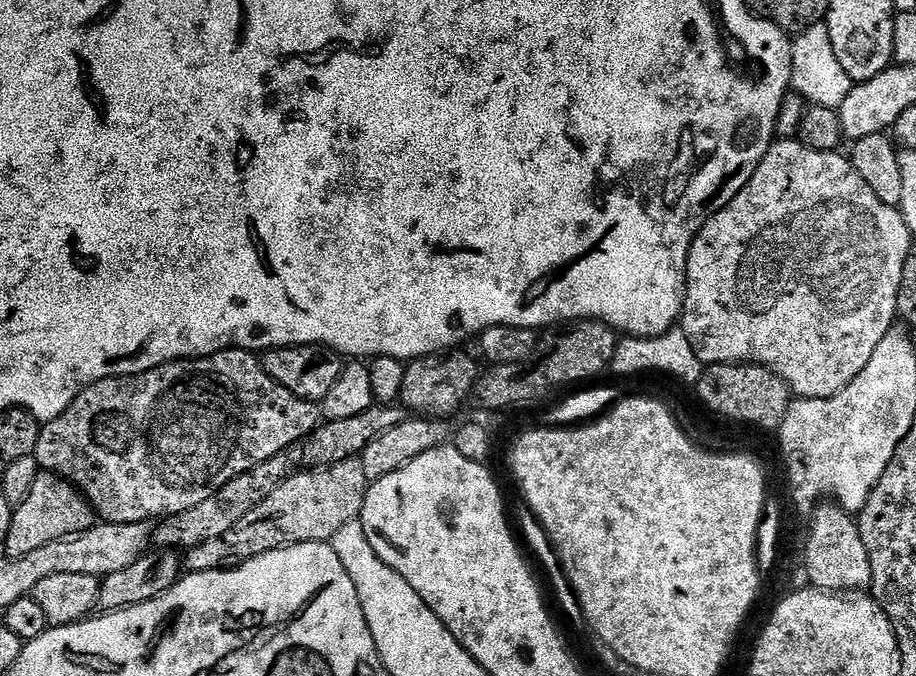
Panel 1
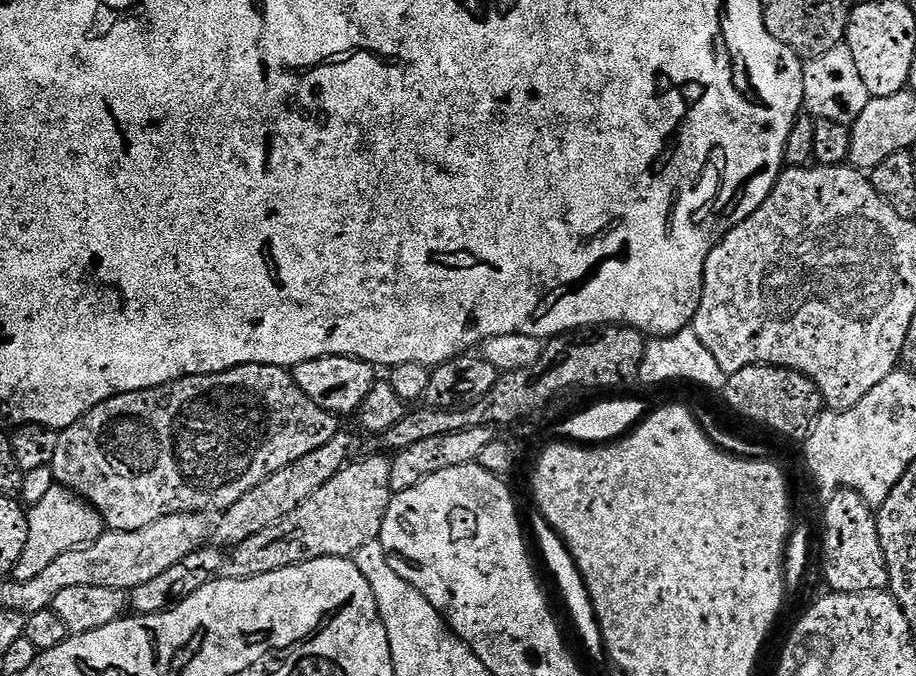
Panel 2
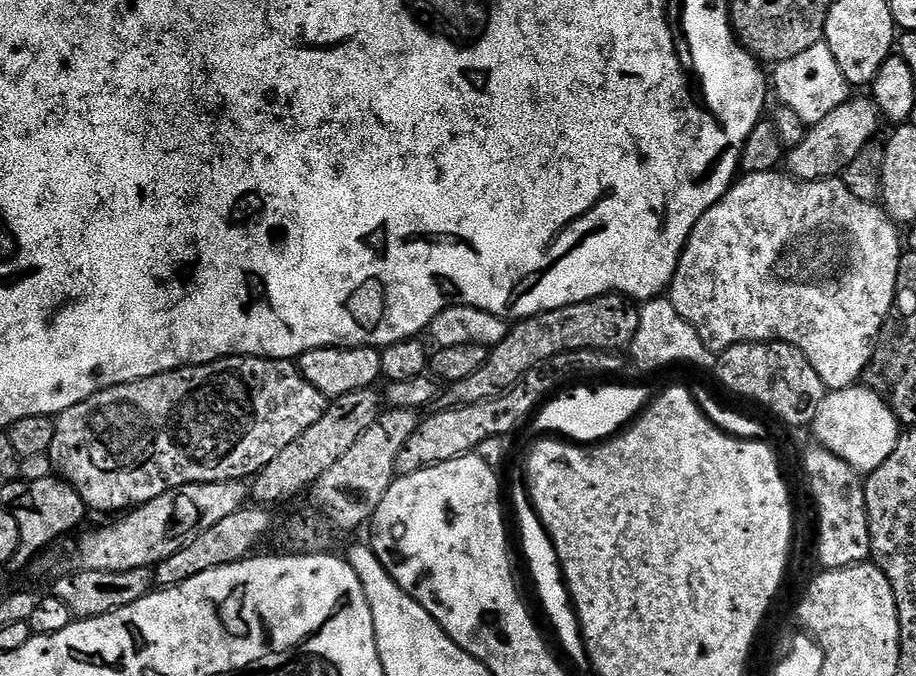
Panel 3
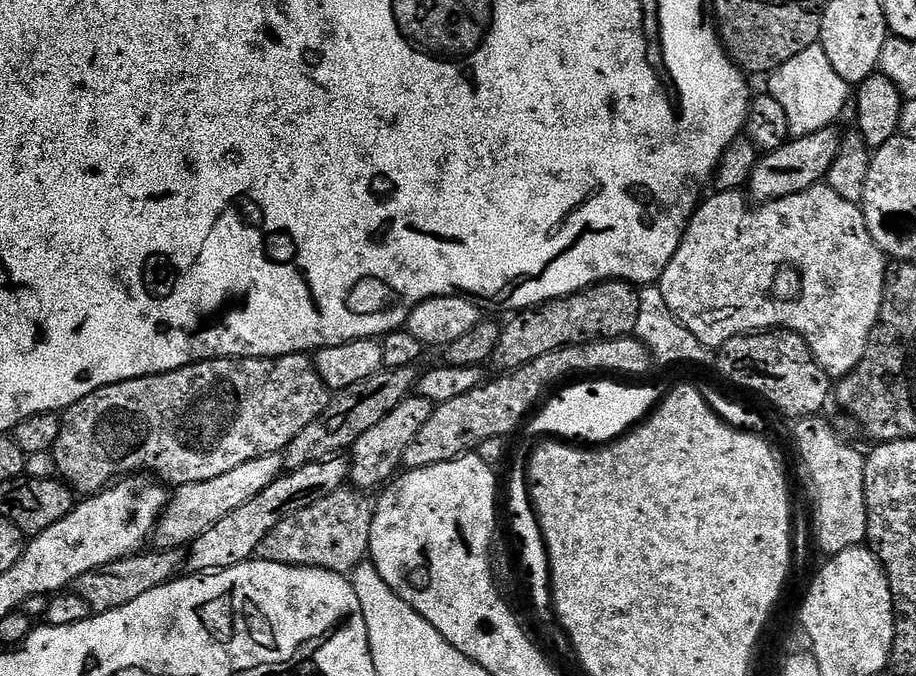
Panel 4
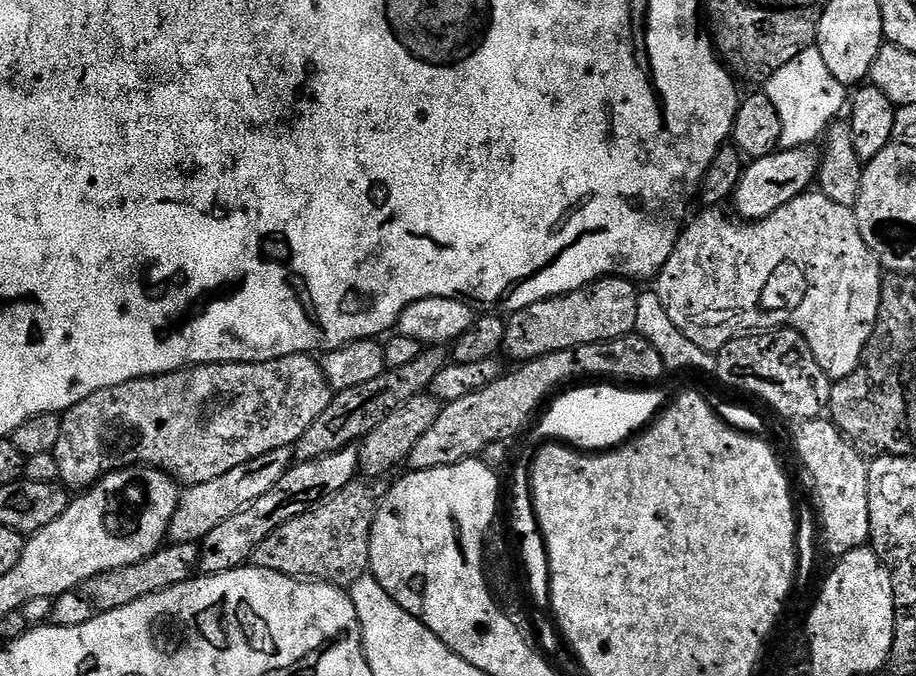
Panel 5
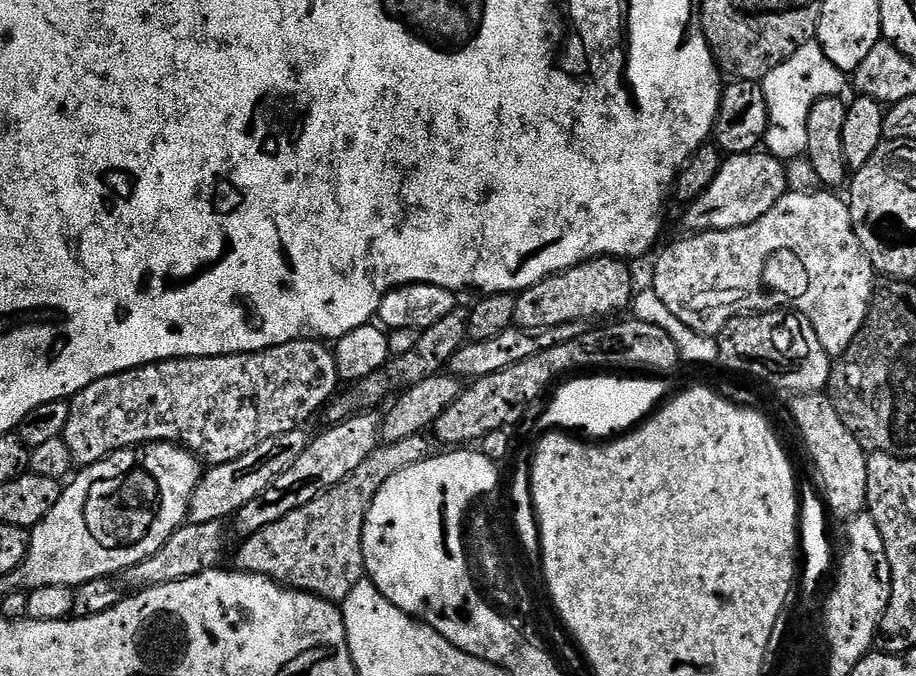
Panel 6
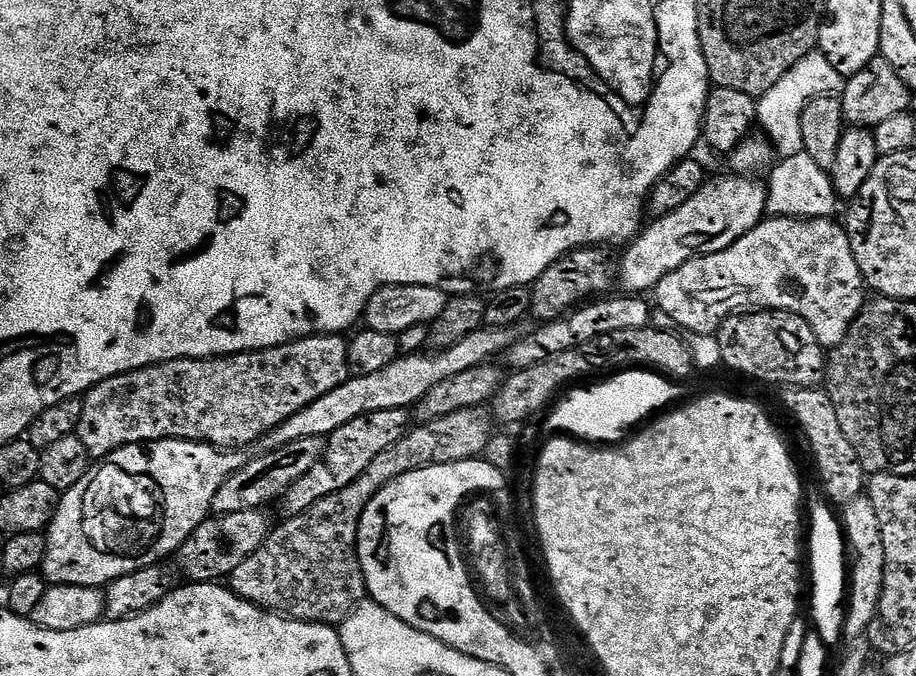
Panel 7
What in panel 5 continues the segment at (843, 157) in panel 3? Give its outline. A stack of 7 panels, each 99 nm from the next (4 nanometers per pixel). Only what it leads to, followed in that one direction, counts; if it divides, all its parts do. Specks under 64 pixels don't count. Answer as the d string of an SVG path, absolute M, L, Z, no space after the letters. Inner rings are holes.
M811 147L785 148L769 154L758 156L751 161L752 164L743 169L740 180L736 183L730 199L736 203L745 221L765 220L774 210L786 206L794 198L813 187L818 176L818 156L812 153Z

